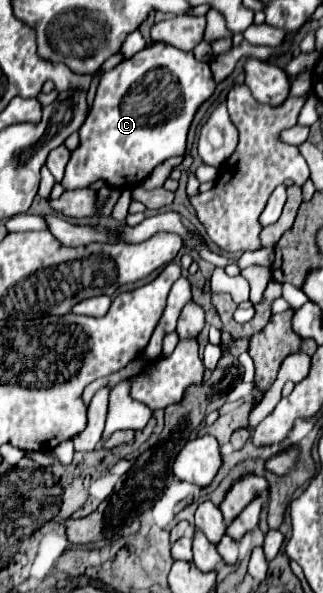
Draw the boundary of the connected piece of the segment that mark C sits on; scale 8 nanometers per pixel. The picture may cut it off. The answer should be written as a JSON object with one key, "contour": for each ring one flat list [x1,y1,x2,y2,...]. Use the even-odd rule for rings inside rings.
{"contour":[[165,42,147,44,133,58,119,62,109,74,105,74,97,86,93,110,79,128,81,146,71,152,69,168,65,170,65,180,61,182,65,190,87,188,95,180,105,180,111,188,139,186,153,168,167,158,185,156,187,152,187,132,193,118,203,102,215,94,215,80,209,62,201,62,193,52,183,52]]}

